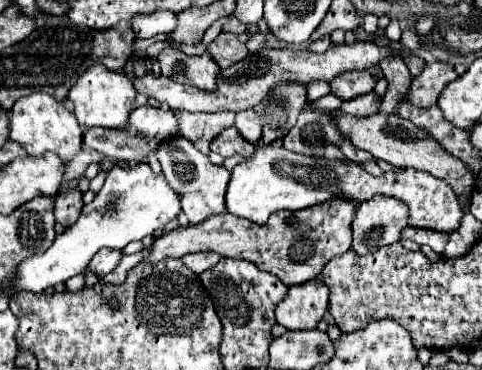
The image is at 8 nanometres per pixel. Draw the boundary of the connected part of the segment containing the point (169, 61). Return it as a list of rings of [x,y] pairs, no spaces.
[[[169,47],[159,53],[157,61],[161,65],[161,73],[175,79],[177,83],[195,85],[205,91],[215,89],[219,67],[213,59],[209,59],[209,55],[189,57],[179,49]]]

